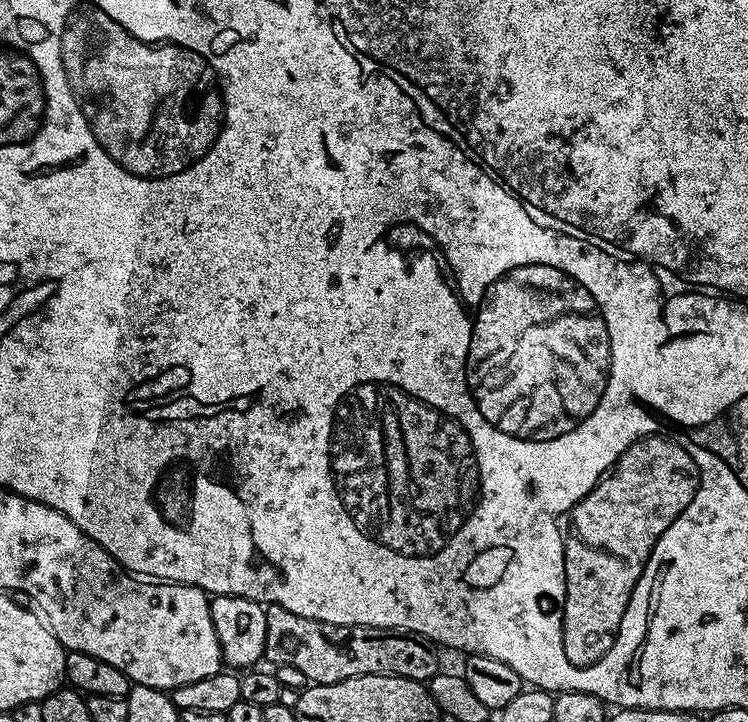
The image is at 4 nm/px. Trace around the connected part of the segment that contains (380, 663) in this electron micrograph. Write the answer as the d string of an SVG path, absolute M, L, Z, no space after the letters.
M277 604L267 605L264 609L266 614L266 646L264 654L269 665L279 666L289 664L294 670L302 670L306 678L312 684L337 684L346 678L355 676L375 676L378 670L387 670L394 676L405 676L411 680L427 682L435 678L442 671L440 664L441 649L426 637L416 632L393 631L391 634L378 634L377 629L357 627L341 644L335 644L327 636L325 629L318 620L307 620L301 616L293 616L291 612L285 612L282 606Z

